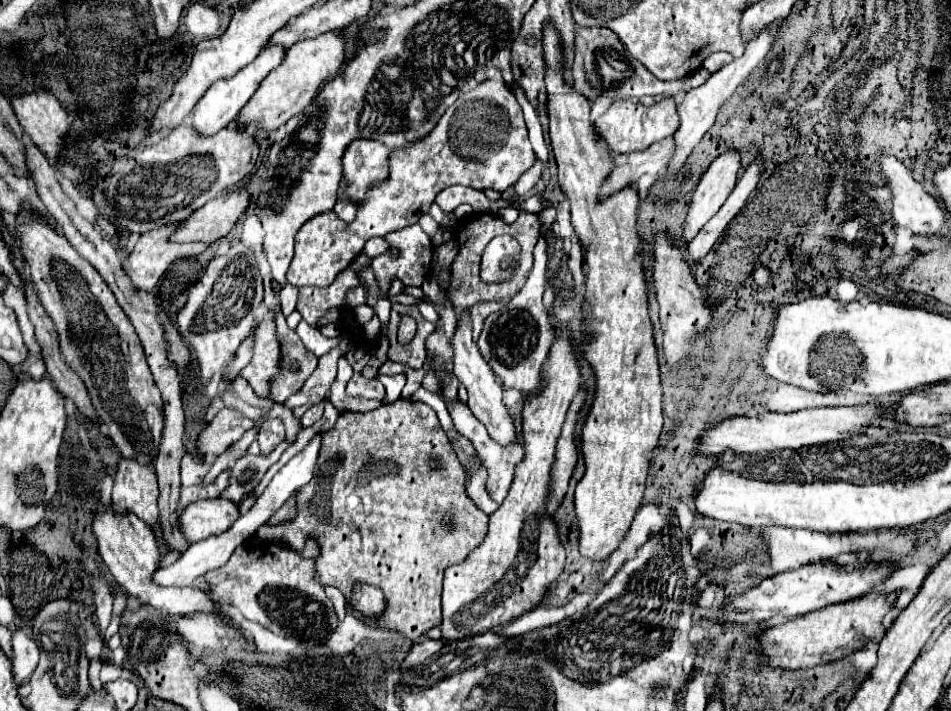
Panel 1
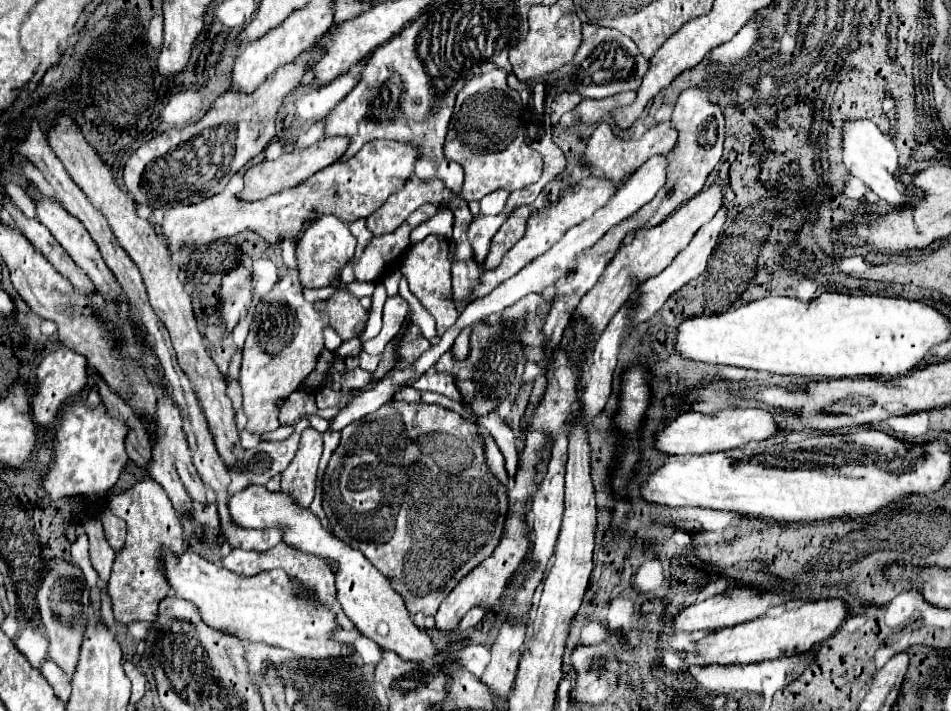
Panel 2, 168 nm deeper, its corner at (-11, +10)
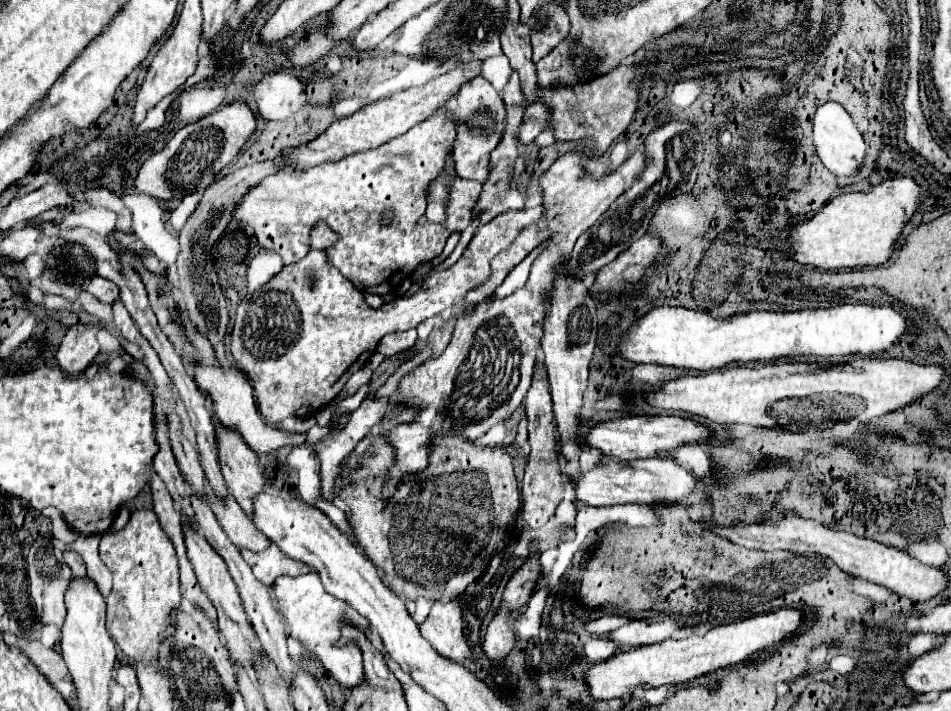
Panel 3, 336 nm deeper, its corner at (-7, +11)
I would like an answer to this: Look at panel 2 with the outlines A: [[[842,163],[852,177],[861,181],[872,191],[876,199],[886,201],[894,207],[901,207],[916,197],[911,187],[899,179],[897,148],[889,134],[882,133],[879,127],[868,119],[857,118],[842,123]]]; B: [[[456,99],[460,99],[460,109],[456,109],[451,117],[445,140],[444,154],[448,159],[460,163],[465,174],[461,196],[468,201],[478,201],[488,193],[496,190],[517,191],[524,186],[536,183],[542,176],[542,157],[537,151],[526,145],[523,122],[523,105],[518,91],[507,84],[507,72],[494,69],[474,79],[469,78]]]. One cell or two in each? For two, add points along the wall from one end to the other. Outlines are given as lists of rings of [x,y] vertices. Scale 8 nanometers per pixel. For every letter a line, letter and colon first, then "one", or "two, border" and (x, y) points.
A: one
B: one

